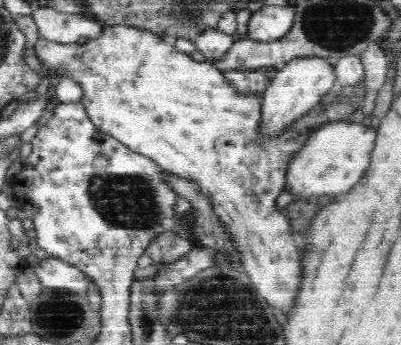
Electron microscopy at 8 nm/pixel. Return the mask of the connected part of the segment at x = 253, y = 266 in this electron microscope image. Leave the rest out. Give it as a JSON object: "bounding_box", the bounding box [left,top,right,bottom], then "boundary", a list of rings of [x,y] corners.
{"bounding_box":[33,25,364,312],"boundary":[[[117,25],[117,26],[103,26],[101,34],[94,39],[89,39],[84,44],[71,43],[61,44],[59,42],[50,41],[43,37],[35,43],[33,50],[42,65],[44,73],[49,74],[55,80],[58,77],[68,76],[74,80],[83,89],[83,96],[80,98],[80,103],[85,107],[89,120],[97,127],[97,130],[108,134],[109,136],[119,140],[125,144],[131,151],[144,155],[152,159],[162,171],[175,174],[181,178],[195,182],[205,197],[210,198],[211,206],[214,206],[214,213],[221,220],[221,224],[225,225],[225,230],[229,233],[229,240],[232,239],[235,249],[241,255],[241,266],[243,271],[249,276],[250,282],[255,286],[259,296],[262,296],[273,308],[289,312],[293,308],[294,296],[297,295],[297,290],[302,286],[302,269],[301,269],[301,256],[302,253],[298,251],[295,240],[289,234],[290,224],[288,219],[281,215],[277,206],[277,196],[281,194],[285,186],[285,170],[288,170],[287,162],[291,160],[291,156],[303,148],[305,142],[308,141],[311,132],[315,131],[319,126],[340,120],[340,118],[347,117],[349,113],[355,112],[357,108],[361,108],[364,98],[364,82],[357,84],[357,86],[337,87],[326,97],[319,102],[313,110],[309,110],[307,114],[303,114],[301,118],[297,118],[297,122],[293,122],[293,126],[287,126],[281,134],[265,135],[260,130],[261,122],[261,94],[244,94],[241,90],[236,90],[232,83],[224,77],[222,70],[216,66],[207,63],[205,60],[200,59],[198,56],[191,56],[185,52],[176,50],[174,42],[168,39],[161,39],[156,34],[138,29],[132,26]]]}

